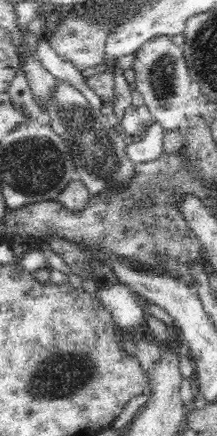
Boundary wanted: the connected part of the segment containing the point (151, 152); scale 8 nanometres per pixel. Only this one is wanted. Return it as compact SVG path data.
M156 122L146 125L137 139L127 144L126 153L134 164L142 164L158 160L163 155L163 128Z

